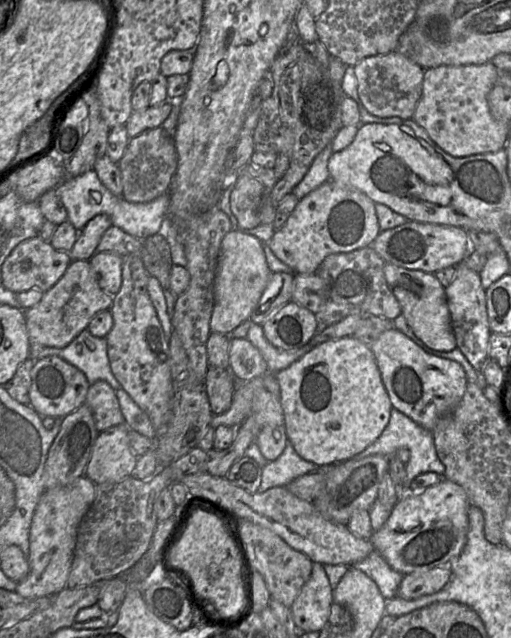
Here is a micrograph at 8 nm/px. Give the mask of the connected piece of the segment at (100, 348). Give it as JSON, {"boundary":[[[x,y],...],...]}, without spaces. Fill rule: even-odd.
{"boundary":[[[87,328],[63,348],[30,345],[28,359],[38,361],[47,356],[58,356],[81,370],[90,385],[103,380],[114,390],[122,388],[111,371],[106,338],[93,336]]]}

